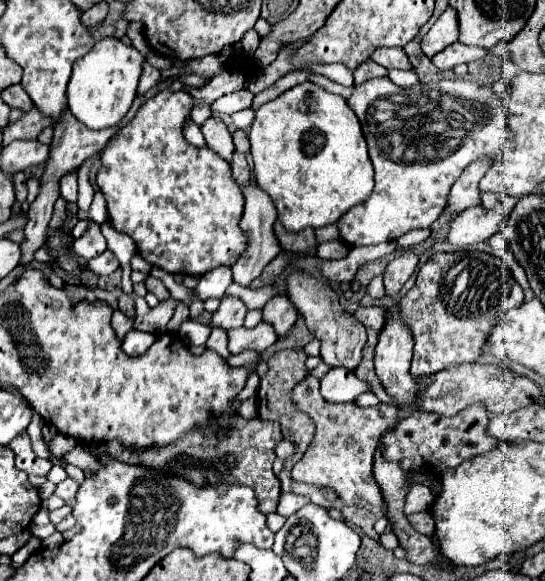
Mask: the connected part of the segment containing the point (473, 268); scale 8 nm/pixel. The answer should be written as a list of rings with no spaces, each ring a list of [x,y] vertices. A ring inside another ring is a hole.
[[[437,252],[419,270],[413,288],[401,298],[401,308],[413,330],[415,348],[411,360],[413,378],[431,376],[439,370],[461,362],[475,362],[489,340],[489,332],[503,320],[509,308],[523,302],[523,288],[515,282],[511,270],[497,258],[485,252]]]

